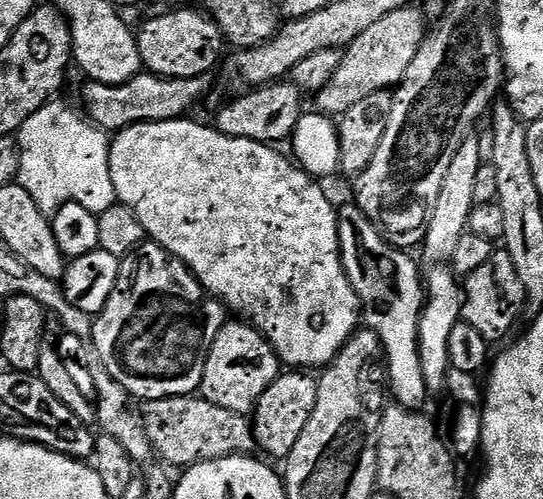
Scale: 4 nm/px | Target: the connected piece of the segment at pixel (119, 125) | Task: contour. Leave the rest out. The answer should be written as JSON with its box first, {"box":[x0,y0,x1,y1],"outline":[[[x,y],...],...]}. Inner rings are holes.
{"box":[83,71,207,131],"outline":[[[141,71],[133,79],[120,85],[106,85],[88,80],[83,89],[83,101],[87,104],[85,113],[104,131],[118,131],[150,121],[178,121],[186,118],[187,113],[207,93],[207,77],[173,79],[158,77],[156,73]]]}

